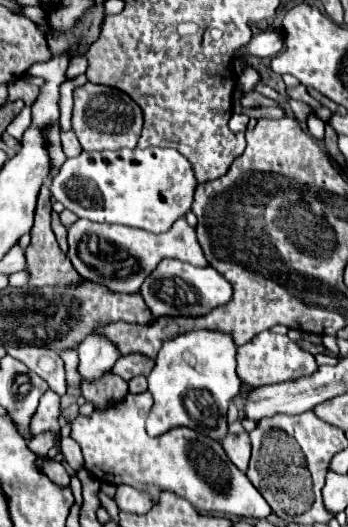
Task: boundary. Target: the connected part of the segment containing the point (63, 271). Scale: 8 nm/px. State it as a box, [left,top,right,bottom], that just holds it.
[26,183,78,287]

